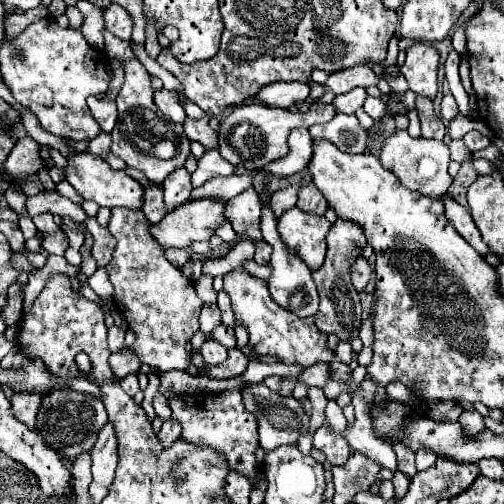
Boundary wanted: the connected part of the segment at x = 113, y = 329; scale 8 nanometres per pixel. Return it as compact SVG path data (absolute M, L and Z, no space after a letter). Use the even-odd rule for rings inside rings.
M112 325L108 328L107 342L111 352L118 351L125 347L125 330Z

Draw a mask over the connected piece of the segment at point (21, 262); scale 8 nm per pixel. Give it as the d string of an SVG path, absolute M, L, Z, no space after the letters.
M12 253L12 259L10 259L10 265L18 271L24 271L24 273L36 273L36 267L28 263L28 259L22 255L22 253Z

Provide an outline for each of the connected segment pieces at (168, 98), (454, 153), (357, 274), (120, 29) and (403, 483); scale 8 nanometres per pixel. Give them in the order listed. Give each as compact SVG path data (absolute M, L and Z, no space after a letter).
M158 89L154 91L154 103L160 109L160 113L174 123L184 123L186 113L178 101L178 91L168 91L168 89Z
M462 139L452 140L449 145L450 159L462 163L471 159L471 151L467 148Z
M360 257L360 259L356 259L356 261L352 263L352 267L350 267L350 277L352 277L352 285L354 285L358 291L362 291L362 289L368 285L370 275L372 275L372 269L370 269L370 265L368 265L368 261L366 261L364 257Z
M110 3L106 9L102 9L102 13L104 13L106 29L124 41L130 41L132 17L128 15L128 11L116 3Z
M396 473L392 477L392 483L394 483L394 489L396 489L396 499L402 499L402 495L408 491L408 477L404 473Z

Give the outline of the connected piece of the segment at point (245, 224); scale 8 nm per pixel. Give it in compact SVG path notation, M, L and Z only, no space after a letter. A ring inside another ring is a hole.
M248 189L240 195L236 195L236 199L230 199L224 211L224 217L234 225L236 233L246 233L252 239L262 239L260 235L260 213L262 213L262 205L260 205L260 197L254 189Z

